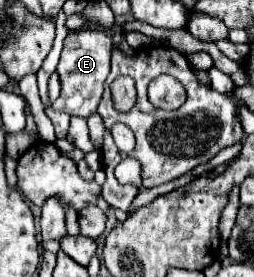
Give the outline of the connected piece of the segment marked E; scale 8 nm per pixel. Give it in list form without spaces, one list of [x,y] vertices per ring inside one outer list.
[[[86,27],[68,33],[68,37],[64,39],[60,63],[56,67],[62,91],[60,97],[52,103],[54,111],[64,111],[68,115],[78,115],[86,119],[96,113],[98,103],[102,99],[104,81],[110,73],[110,51],[112,51],[112,39],[104,29]]]

